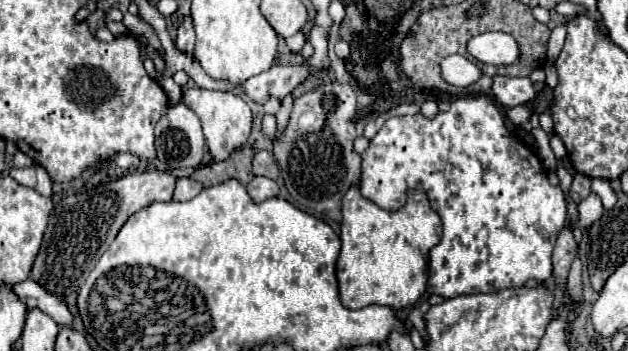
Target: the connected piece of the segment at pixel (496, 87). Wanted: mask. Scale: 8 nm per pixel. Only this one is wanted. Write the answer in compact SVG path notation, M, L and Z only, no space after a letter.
M542 68L533 71L533 75L529 77L505 77L505 75L495 75L491 91L497 103L505 105L505 107L517 107L517 105L525 105L527 101L531 101L535 97L534 83L544 80L546 75Z

